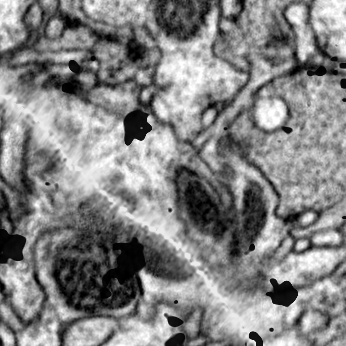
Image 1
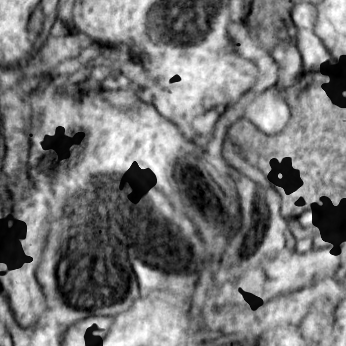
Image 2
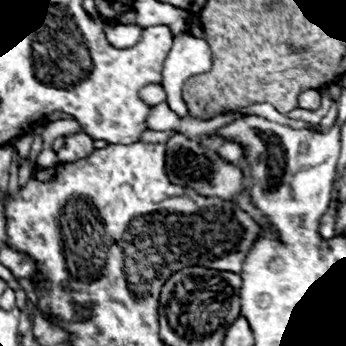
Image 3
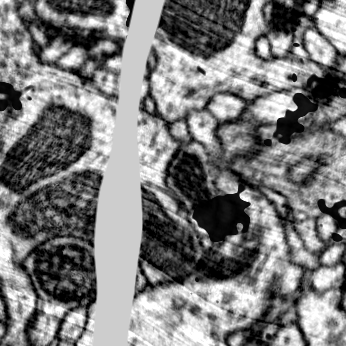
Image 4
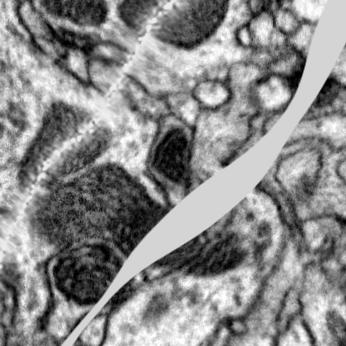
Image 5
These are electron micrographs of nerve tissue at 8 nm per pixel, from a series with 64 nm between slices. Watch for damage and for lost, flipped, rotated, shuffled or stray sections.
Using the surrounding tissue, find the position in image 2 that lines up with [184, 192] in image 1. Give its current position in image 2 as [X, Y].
[194, 192]

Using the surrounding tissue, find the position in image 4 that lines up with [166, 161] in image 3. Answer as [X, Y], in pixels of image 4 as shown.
[182, 166]

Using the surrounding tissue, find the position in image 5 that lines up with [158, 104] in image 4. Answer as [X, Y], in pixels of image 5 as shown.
[147, 91]

